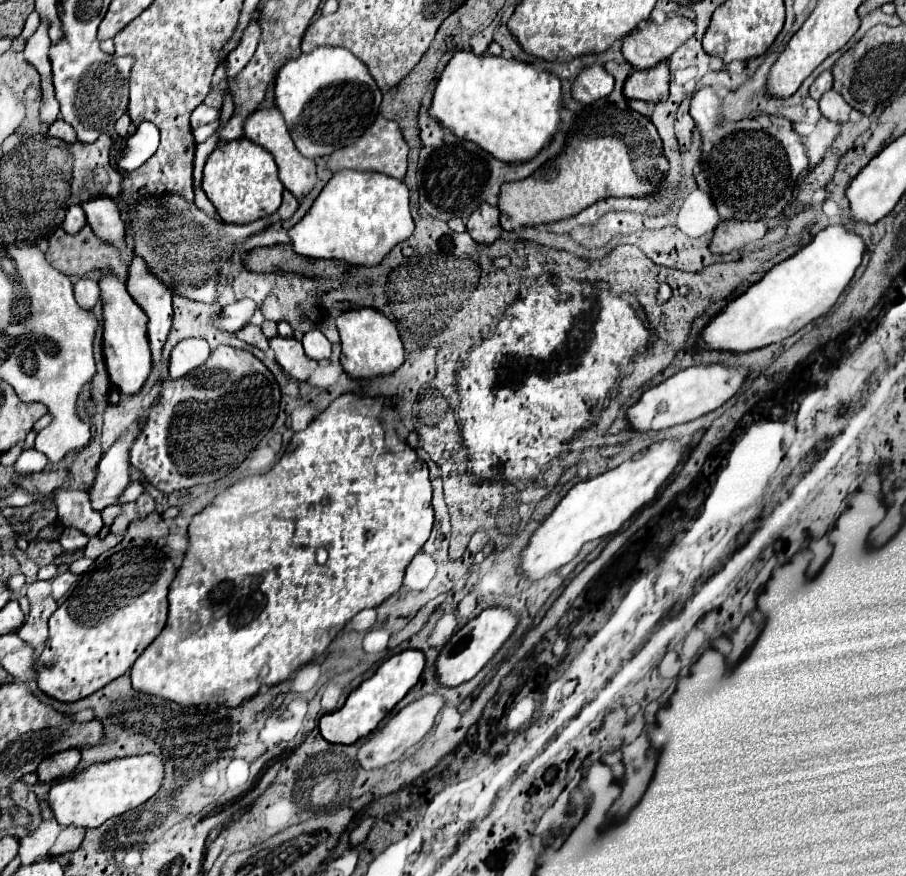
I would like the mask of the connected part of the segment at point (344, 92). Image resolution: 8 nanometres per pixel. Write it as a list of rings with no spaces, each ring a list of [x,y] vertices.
[[[317,47],[281,67],[275,77],[275,105],[281,111],[299,153],[317,159],[347,147],[371,127],[379,113],[381,91],[365,63],[351,51],[341,47]]]

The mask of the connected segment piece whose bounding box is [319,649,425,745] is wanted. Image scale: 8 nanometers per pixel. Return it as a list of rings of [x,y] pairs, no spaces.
[[[407,649],[401,651],[397,655],[393,655],[391,659],[387,659],[371,679],[363,681],[357,689],[351,691],[351,695],[347,697],[345,705],[333,713],[327,713],[321,717],[319,721],[319,731],[323,735],[325,741],[329,743],[355,743],[361,737],[367,737],[377,725],[379,721],[407,695],[407,691],[419,681],[421,671],[425,667],[425,657],[421,651],[415,649]]]

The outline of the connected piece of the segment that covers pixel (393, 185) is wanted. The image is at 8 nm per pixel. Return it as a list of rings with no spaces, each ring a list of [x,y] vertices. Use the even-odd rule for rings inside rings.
[[[343,169],[333,173],[305,217],[289,229],[291,245],[299,255],[313,259],[341,259],[351,265],[377,265],[401,241],[411,237],[409,189],[403,181],[383,173]]]

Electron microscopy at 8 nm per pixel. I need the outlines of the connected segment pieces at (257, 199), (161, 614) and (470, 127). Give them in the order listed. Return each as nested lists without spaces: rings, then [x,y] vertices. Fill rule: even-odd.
[[[245,137],[215,147],[215,151],[207,157],[201,187],[215,205],[221,221],[237,225],[273,215],[281,205],[283,193],[283,185],[277,177],[277,165],[271,153]]]
[[[145,547],[141,553],[135,553],[135,549],[125,549],[115,555],[111,555],[101,565],[89,569],[87,573],[79,575],[73,593],[67,597],[67,601],[51,615],[49,619],[49,639],[43,649],[43,653],[37,657],[37,687],[45,695],[61,701],[61,703],[73,703],[79,701],[93,691],[99,691],[113,679],[121,677],[131,669],[135,659],[143,653],[143,649],[161,633],[167,619],[167,591],[175,577],[173,563],[157,549]],[[135,561],[139,567],[139,573],[129,571],[129,563]],[[47,661],[55,661],[53,669],[47,669]]]
[[[457,51],[443,73],[437,79],[429,117],[445,125],[453,135],[477,143],[481,149],[489,151],[495,159],[529,161],[533,159],[559,129],[559,109],[561,109],[561,83],[549,71],[537,71],[529,63],[517,59],[505,59],[501,55],[475,55],[471,51]]]

